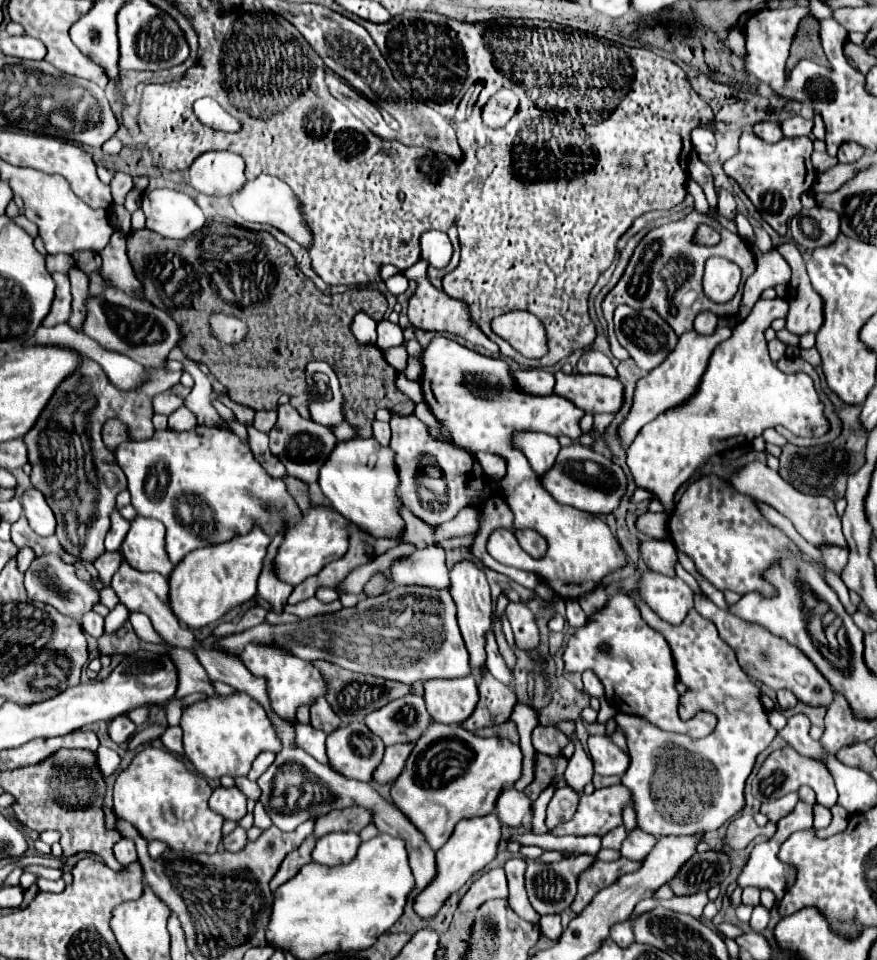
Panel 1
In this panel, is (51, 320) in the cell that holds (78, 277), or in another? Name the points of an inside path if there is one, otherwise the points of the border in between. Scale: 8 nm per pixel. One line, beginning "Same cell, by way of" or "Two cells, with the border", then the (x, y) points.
Two cells, with the border (68, 274), (68, 277), (70, 278), (70, 287), (72, 292), (72, 314), (69, 318), (68, 323)

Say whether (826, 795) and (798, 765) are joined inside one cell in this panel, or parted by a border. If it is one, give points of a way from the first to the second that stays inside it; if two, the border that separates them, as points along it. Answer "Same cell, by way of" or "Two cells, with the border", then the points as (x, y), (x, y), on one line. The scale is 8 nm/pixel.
Same cell, by way of (816, 775)

